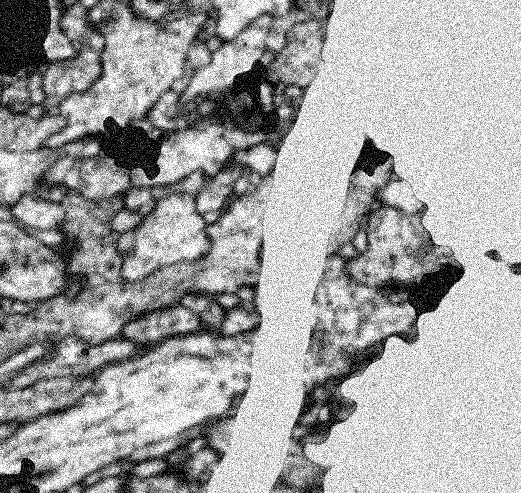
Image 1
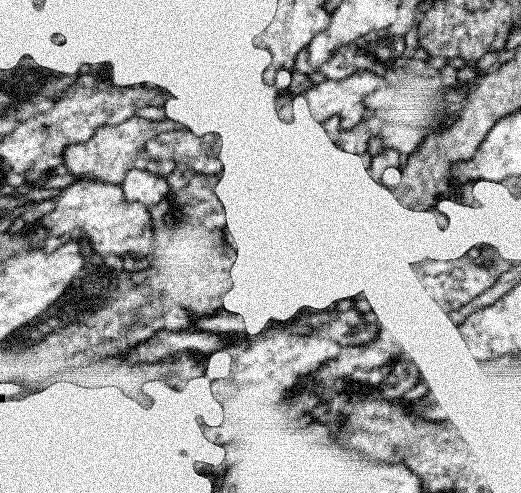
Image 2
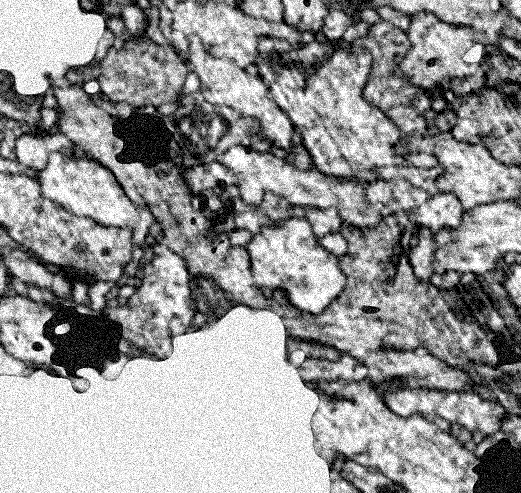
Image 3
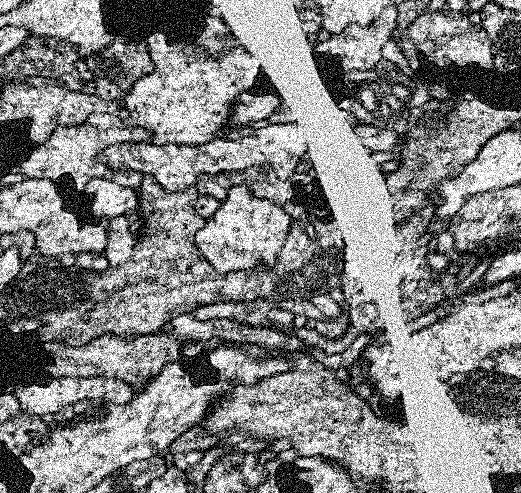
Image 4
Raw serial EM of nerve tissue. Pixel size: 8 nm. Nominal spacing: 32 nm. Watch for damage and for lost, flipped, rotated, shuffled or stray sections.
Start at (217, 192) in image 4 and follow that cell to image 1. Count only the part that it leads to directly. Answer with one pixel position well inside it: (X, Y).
(141, 200)

